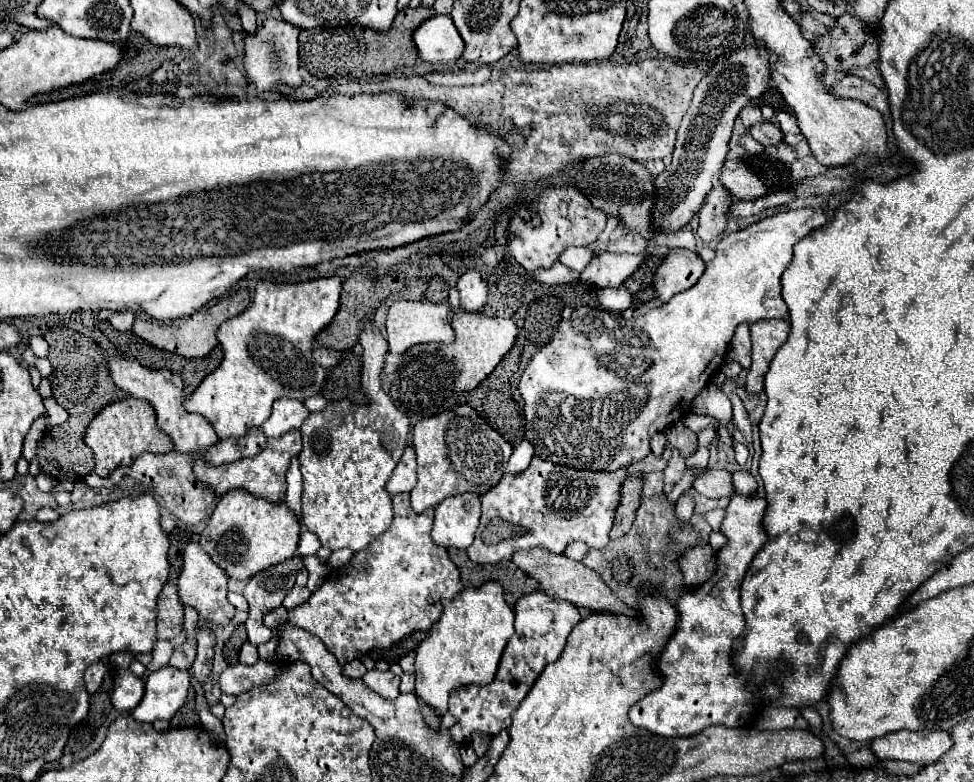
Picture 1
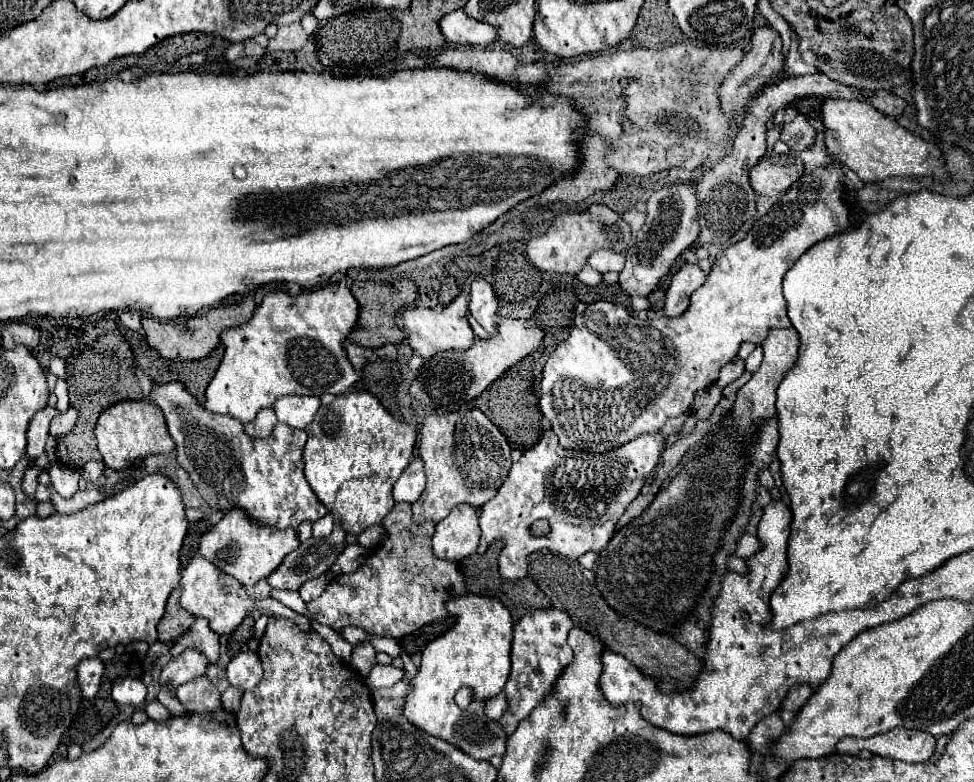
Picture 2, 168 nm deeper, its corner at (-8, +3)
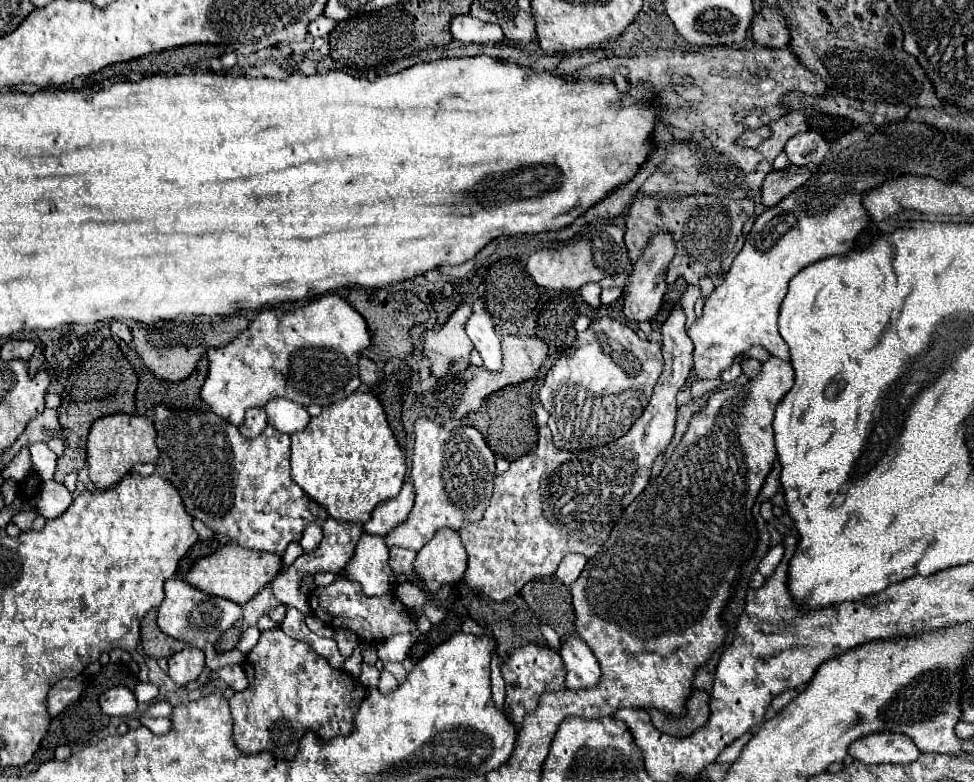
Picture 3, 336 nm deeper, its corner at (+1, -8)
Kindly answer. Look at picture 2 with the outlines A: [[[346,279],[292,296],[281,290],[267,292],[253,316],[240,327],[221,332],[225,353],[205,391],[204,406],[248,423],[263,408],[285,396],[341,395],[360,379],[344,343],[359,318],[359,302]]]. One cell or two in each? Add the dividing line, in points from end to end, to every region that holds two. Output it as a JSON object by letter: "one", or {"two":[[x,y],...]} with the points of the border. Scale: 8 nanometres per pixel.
{"A":"one"}

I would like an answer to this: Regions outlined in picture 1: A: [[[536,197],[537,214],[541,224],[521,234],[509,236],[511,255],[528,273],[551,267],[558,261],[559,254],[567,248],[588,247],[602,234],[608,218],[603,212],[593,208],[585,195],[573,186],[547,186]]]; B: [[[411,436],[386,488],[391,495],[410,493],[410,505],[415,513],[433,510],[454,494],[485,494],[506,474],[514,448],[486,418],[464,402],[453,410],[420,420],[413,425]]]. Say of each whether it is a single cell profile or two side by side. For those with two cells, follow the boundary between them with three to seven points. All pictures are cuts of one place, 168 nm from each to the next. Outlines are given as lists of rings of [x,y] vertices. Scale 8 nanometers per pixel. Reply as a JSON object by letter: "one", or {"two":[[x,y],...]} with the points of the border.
{"A":"one","B":{"two":[[410,443],[414,450],[417,475],[410,493]]}}

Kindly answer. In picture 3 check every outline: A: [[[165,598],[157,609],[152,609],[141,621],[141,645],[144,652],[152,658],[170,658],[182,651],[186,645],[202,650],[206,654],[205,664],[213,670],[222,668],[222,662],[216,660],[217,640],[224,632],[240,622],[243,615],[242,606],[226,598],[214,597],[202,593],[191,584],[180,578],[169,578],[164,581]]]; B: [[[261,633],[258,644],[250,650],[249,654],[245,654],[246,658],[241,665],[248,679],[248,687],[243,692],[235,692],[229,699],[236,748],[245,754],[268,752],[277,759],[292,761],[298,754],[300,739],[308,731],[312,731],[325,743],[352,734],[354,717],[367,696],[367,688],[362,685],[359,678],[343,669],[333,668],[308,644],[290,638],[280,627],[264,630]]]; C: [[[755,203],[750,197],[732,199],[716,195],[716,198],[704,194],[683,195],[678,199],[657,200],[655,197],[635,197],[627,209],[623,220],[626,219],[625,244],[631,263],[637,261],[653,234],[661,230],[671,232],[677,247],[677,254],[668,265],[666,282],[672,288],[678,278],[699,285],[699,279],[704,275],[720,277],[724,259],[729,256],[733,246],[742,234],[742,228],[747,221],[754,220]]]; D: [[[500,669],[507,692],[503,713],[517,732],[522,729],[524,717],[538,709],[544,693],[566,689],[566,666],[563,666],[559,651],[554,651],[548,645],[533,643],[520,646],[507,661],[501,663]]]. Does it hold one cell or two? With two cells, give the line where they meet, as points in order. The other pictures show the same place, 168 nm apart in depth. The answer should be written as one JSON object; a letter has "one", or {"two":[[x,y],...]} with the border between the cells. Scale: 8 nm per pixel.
{"A":{"two":[[157,609],[156,622],[158,627],[164,633],[187,644]]},"B":"one","C":"one","D":"one"}

